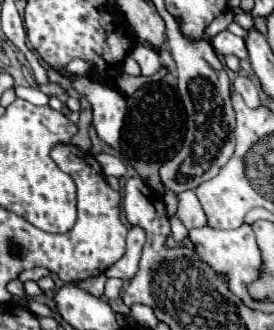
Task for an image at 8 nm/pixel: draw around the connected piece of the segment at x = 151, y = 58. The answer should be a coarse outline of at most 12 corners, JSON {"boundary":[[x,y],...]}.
{"boundary":[[136,43],[130,57],[142,67],[142,75],[158,73],[160,55],[150,47]]}

